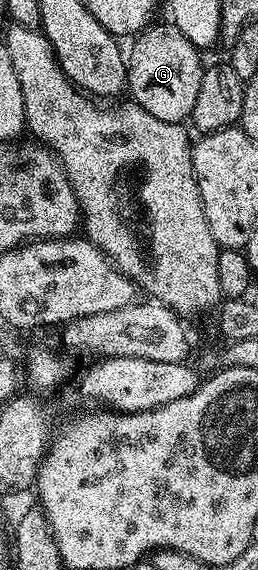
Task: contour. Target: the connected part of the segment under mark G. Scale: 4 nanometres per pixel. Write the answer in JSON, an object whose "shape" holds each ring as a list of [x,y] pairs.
{"shape":[[[172,23],[150,24],[144,31],[136,34],[133,43],[133,50],[128,50],[127,53],[127,93],[128,96],[133,96],[130,97],[132,104],[155,115],[155,119],[184,122],[192,114],[195,95],[199,93],[199,83],[203,72],[200,57],[202,54],[199,49],[189,42],[187,36],[183,35],[183,31],[177,29]]]}

